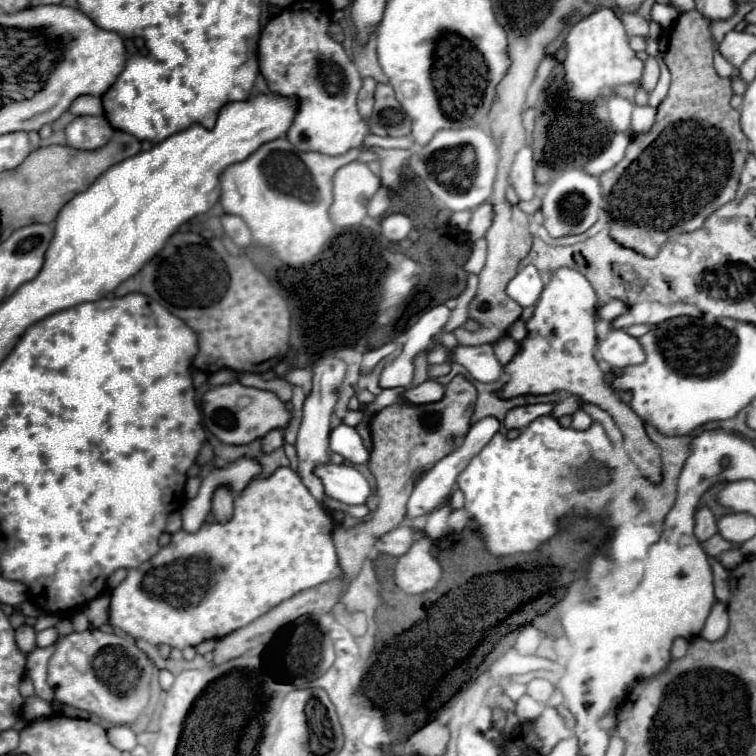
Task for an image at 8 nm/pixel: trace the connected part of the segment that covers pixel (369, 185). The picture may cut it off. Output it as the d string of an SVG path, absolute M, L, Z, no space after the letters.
M352 161L334 175L334 203L330 217L338 227L354 227L366 217L366 205L380 189L382 181L366 163Z

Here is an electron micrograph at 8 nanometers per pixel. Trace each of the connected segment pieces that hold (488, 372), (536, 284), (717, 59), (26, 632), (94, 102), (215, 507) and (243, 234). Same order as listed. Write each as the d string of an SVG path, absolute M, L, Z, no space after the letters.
M480 345L480 347L456 347L452 353L452 361L458 361L466 367L466 371L476 379L484 383L498 381L504 365L496 359L492 345Z
M526 265L518 271L518 275L508 283L508 295L522 307L534 307L538 303L538 295L542 295L542 277L534 265Z
M716 51L716 55L714 55L714 65L716 65L716 71L722 75L722 77L732 77L734 75L734 67L726 61L726 59L722 59L722 55Z
M22 625L20 629L16 629L16 643L18 643L18 649L28 655L36 647L36 631L28 625Z
M80 95L80 97L72 103L70 111L72 111L74 115L104 115L100 97L92 97L92 95Z
M226 487L216 489L212 499L212 515L218 523L226 523L232 519L232 503L234 503L234 495L230 489Z
M222 215L222 227L224 227L224 233L242 249L246 249L250 243L252 243L252 235L250 235L250 229L246 227L246 223L236 217L236 215Z

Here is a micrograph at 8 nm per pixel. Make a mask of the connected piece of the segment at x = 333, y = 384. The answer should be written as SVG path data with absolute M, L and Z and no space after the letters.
M326 355L320 361L314 363L312 367L314 371L314 379L312 379L312 395L306 399L304 403L304 417L302 417L302 425L298 431L298 441L296 441L296 451L298 451L298 469L296 473L300 475L302 483L306 485L306 489L312 493L312 497L318 501L318 505L322 509L326 509L328 513L332 513L326 505L324 505L324 487L322 481L318 479L318 475L314 475L314 469L322 463L330 461L330 449L328 449L328 435L330 435L330 417L338 399L338 387L344 379L344 371L346 371L346 363L336 359L334 355Z

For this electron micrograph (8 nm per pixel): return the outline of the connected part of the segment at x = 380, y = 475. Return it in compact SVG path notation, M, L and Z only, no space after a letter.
M456 375L446 387L444 397L438 403L414 405L406 403L402 397L372 415L370 433L372 433L372 451L368 459L368 467L376 479L376 495L378 509L370 521L364 521L352 529L342 529L340 525L332 531L332 539L338 551L340 567L346 577L356 577L364 559L370 555L376 539L394 527L402 525L406 519L406 503L410 491L414 489L416 479L430 471L438 459L450 455L454 451L454 435L466 435L470 429L470 417L474 413L476 403L476 387L464 375Z

